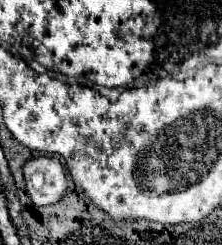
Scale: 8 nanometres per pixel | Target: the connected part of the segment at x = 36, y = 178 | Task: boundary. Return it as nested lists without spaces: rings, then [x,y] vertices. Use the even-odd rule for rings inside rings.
[[[55,157],[29,159],[23,165],[25,191],[35,205],[57,203],[67,191],[65,169]]]

